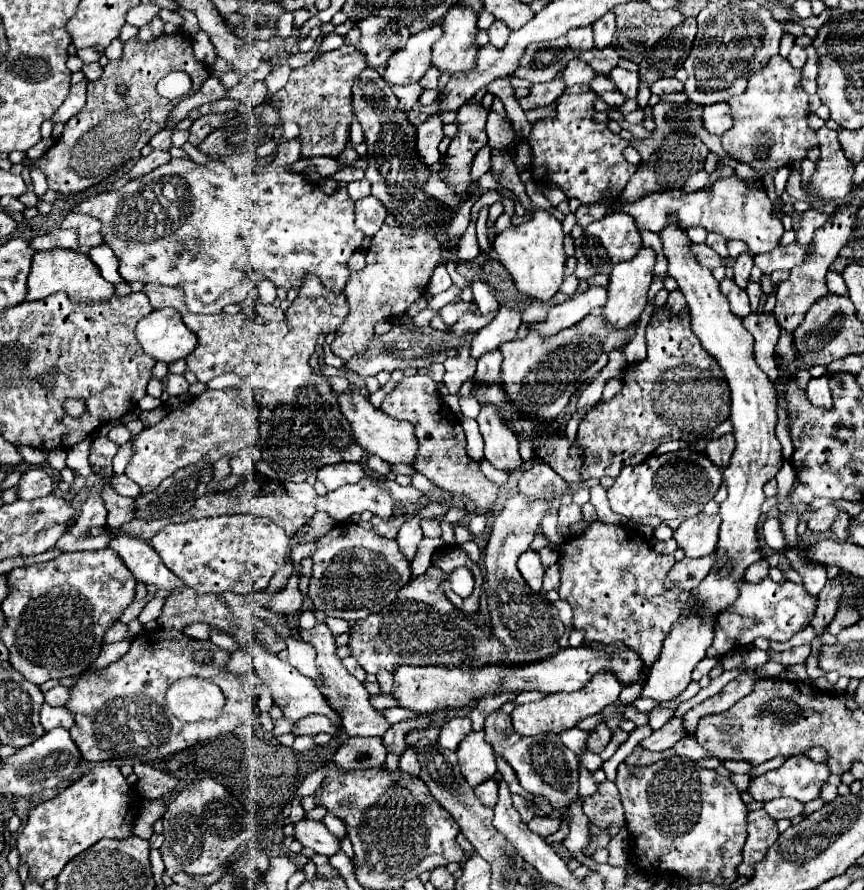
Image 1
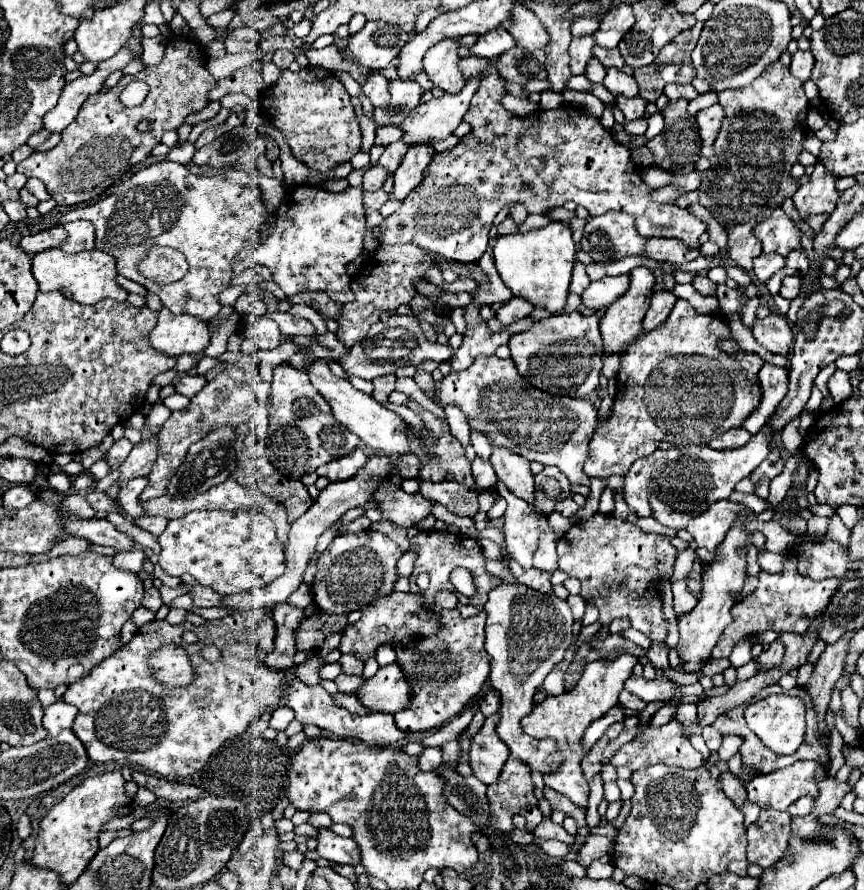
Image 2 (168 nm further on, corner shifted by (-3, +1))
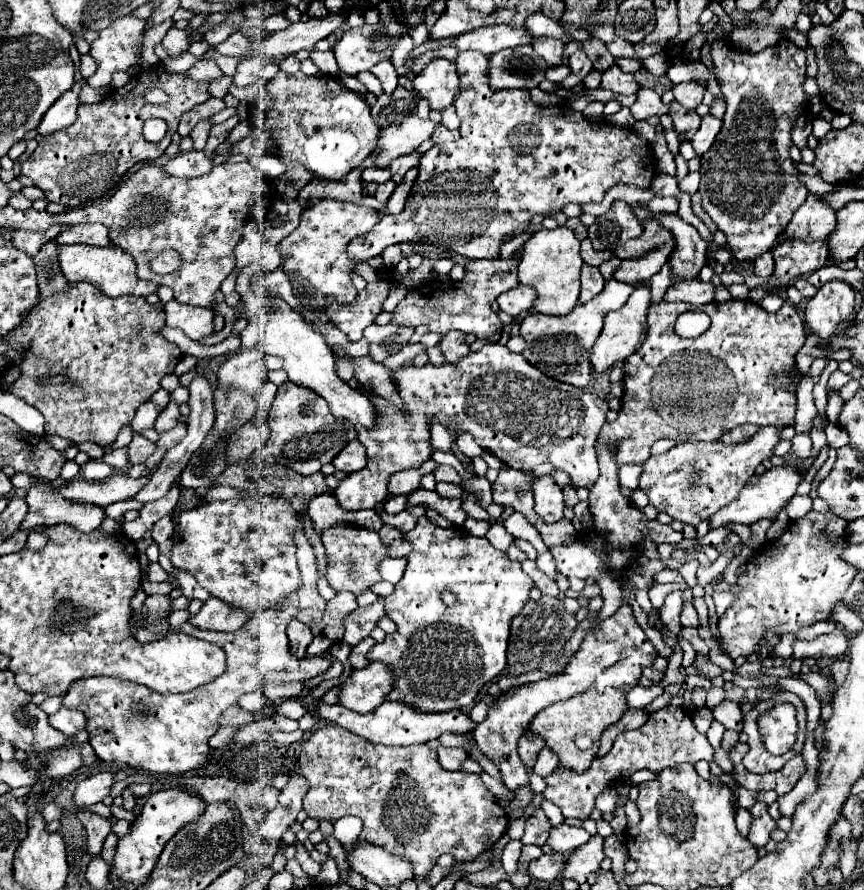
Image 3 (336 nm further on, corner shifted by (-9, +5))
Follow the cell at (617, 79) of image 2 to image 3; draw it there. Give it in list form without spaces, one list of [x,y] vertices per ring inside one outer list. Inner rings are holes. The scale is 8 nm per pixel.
[[[613,64],[609,70],[603,72],[601,88],[613,90],[613,92],[617,92],[617,94],[631,96],[631,94],[635,94],[641,86],[639,86],[639,82],[635,80],[633,74],[627,74],[627,72],[623,72],[617,64]]]

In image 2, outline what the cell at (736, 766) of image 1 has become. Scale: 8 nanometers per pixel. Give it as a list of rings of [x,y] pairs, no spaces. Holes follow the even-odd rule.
[[[735,734],[723,736],[723,744],[719,748],[719,758],[723,762],[729,762],[729,758],[737,752],[737,746],[739,746],[739,736],[735,736]]]

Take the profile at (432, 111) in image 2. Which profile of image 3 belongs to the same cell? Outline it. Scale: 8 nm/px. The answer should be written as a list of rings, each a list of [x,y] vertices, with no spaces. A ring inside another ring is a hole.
[[[413,114],[413,116],[407,116],[403,120],[403,124],[381,130],[379,142],[377,142],[377,148],[381,148],[381,152],[375,158],[375,166],[387,168],[391,164],[391,160],[413,152],[417,146],[421,146],[425,140],[429,140],[433,136],[433,130],[437,126],[439,126],[439,122],[435,122],[431,118],[423,120],[417,114]]]

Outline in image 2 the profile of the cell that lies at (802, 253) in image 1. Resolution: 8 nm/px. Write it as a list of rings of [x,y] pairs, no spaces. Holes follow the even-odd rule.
[[[761,254],[755,258],[755,276],[765,282],[769,280],[777,270],[781,270],[785,266],[785,258],[783,256],[775,256],[775,254]]]

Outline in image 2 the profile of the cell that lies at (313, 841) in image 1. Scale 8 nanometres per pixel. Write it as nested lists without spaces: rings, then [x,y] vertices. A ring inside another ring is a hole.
[[[323,828],[317,836],[317,852],[321,858],[335,864],[353,864],[361,862],[361,850],[353,838],[343,838]]]

